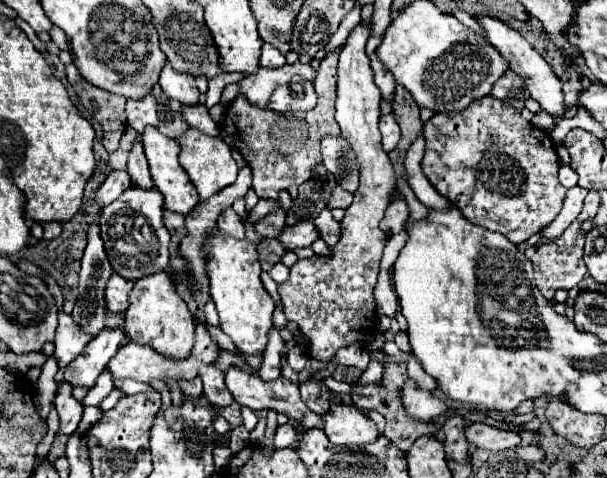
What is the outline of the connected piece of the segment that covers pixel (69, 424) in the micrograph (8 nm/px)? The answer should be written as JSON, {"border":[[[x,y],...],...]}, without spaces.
{"border":[[[63,381],[59,385],[57,397],[55,397],[55,409],[61,417],[61,427],[59,433],[71,435],[77,429],[77,423],[83,413],[83,403],[73,397],[73,385],[69,381]]]}

